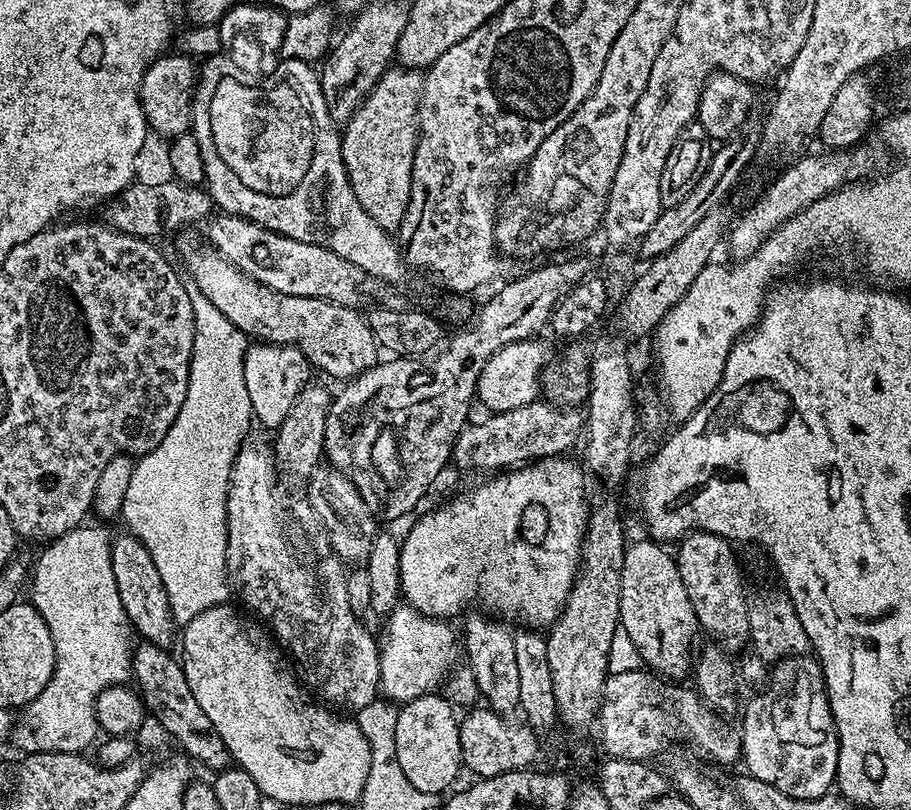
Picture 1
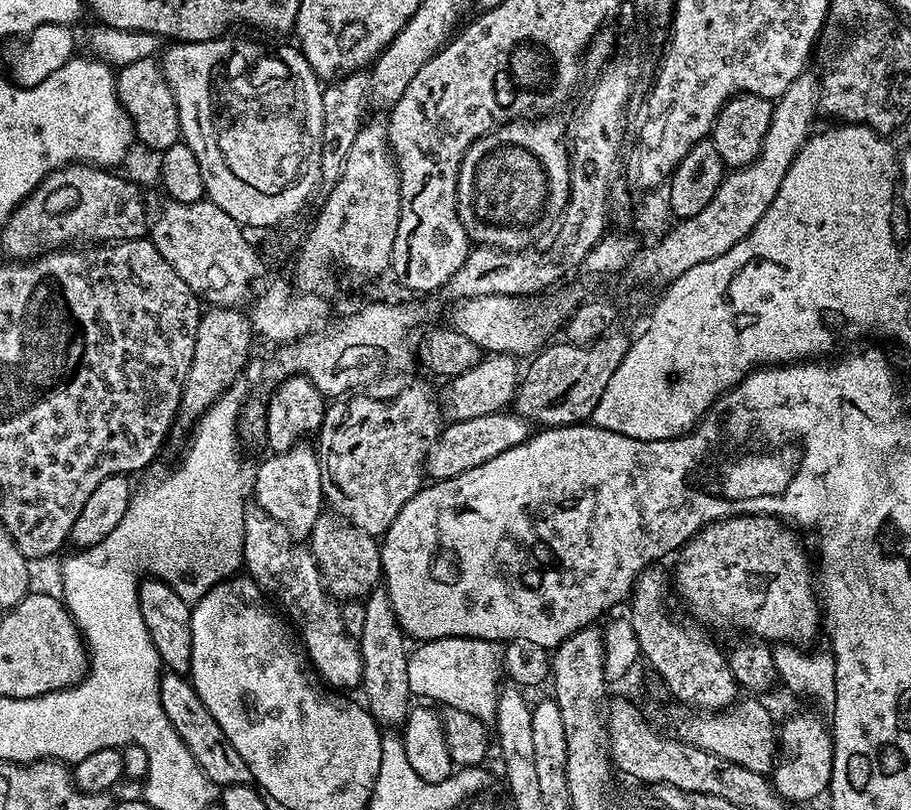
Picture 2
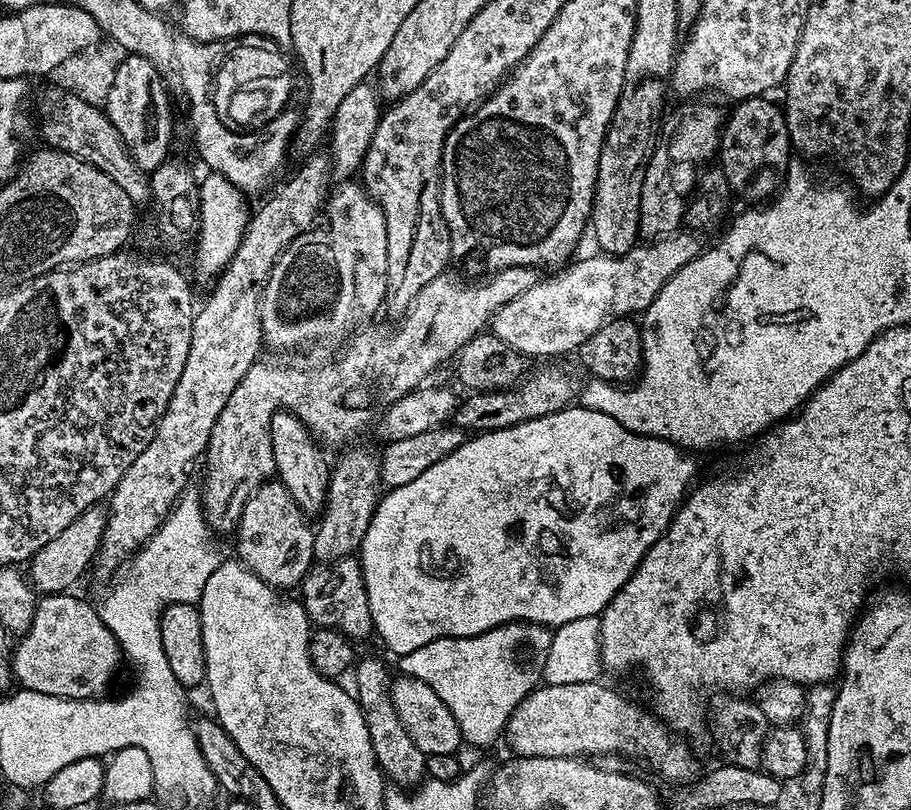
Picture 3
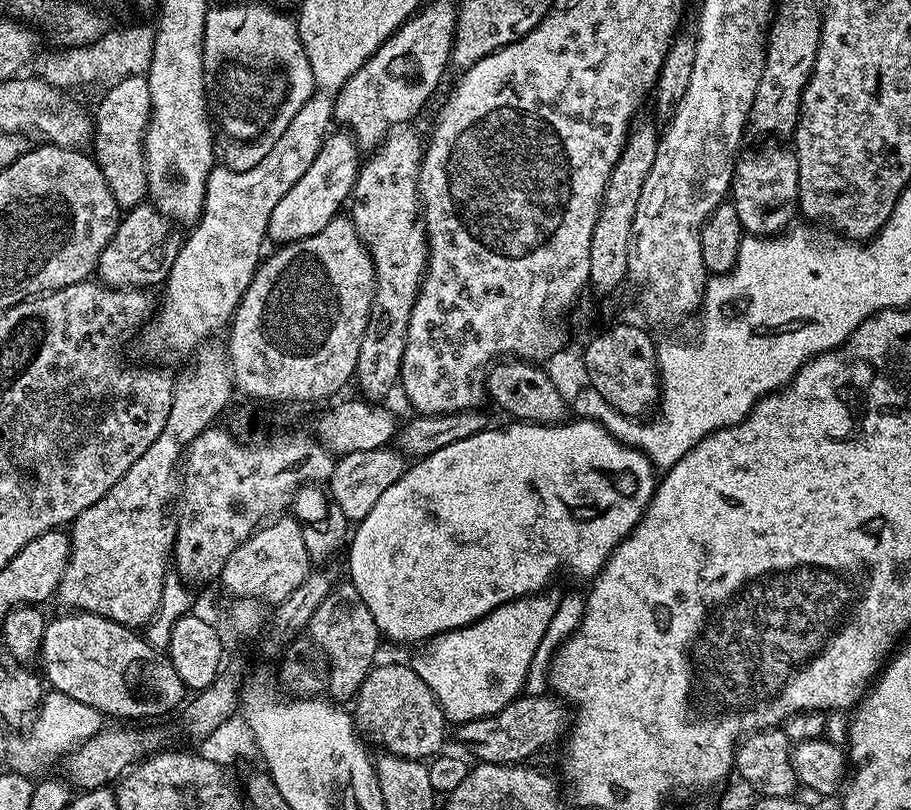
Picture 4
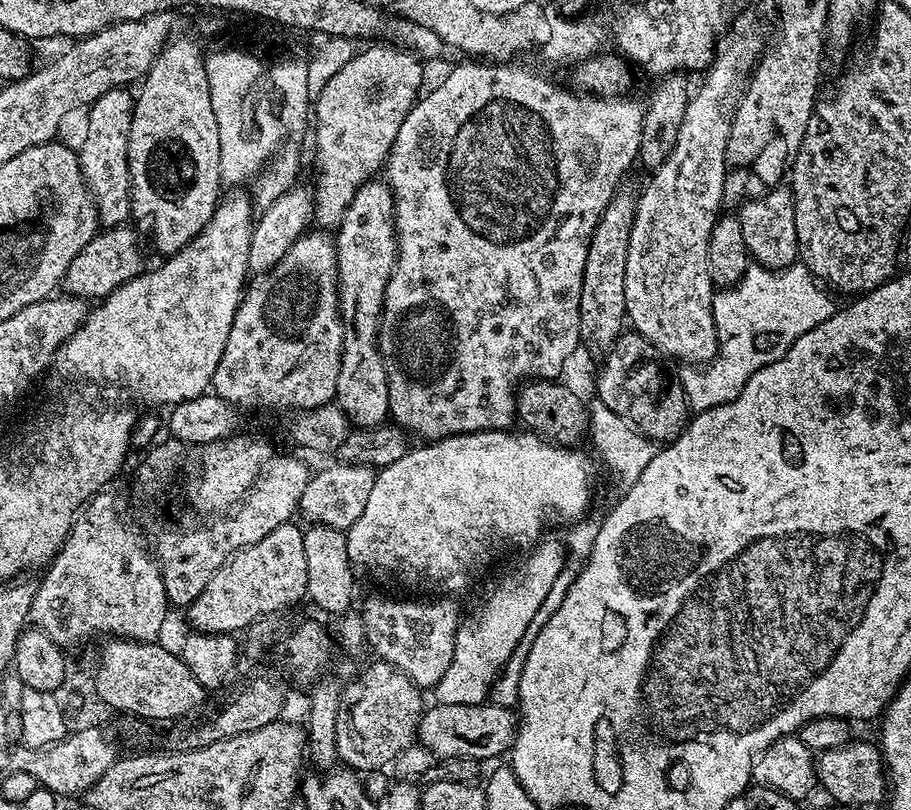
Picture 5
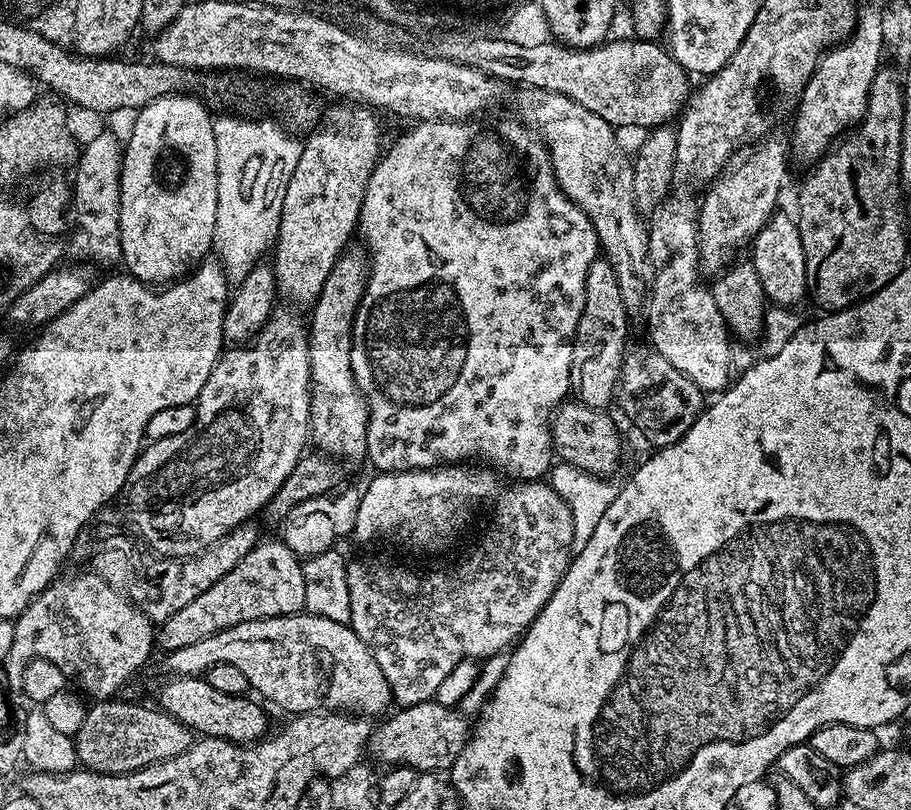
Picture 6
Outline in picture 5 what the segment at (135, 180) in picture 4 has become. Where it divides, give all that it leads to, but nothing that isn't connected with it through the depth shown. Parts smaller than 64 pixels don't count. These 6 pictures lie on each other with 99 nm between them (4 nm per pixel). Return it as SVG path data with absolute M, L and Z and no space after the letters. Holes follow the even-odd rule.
M127 87L111 88L87 109L88 125L84 128L84 141L78 147L82 178L86 182L92 201L96 203L96 216L105 229L119 228L129 223L132 214L132 183L128 165L128 135L132 121L134 96Z

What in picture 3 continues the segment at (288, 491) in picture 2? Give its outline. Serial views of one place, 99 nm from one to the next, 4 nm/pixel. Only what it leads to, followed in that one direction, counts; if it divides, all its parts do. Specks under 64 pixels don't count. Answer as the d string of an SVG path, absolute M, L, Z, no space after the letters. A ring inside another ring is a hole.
M271 480L252 492L236 527L236 550L241 563L256 572L262 582L277 590L292 590L307 577L315 563L311 521L289 496L283 484Z

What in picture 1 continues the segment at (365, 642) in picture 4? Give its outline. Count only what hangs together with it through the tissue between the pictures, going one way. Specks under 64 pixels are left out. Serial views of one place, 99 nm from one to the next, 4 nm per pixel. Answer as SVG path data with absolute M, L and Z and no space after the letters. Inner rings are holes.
M329 464L315 467L307 479L306 497L311 502L317 516L330 537L331 546L337 557L346 564L359 565L369 558L373 538L378 531L372 510L365 501L365 495L353 486L353 482L344 472Z

